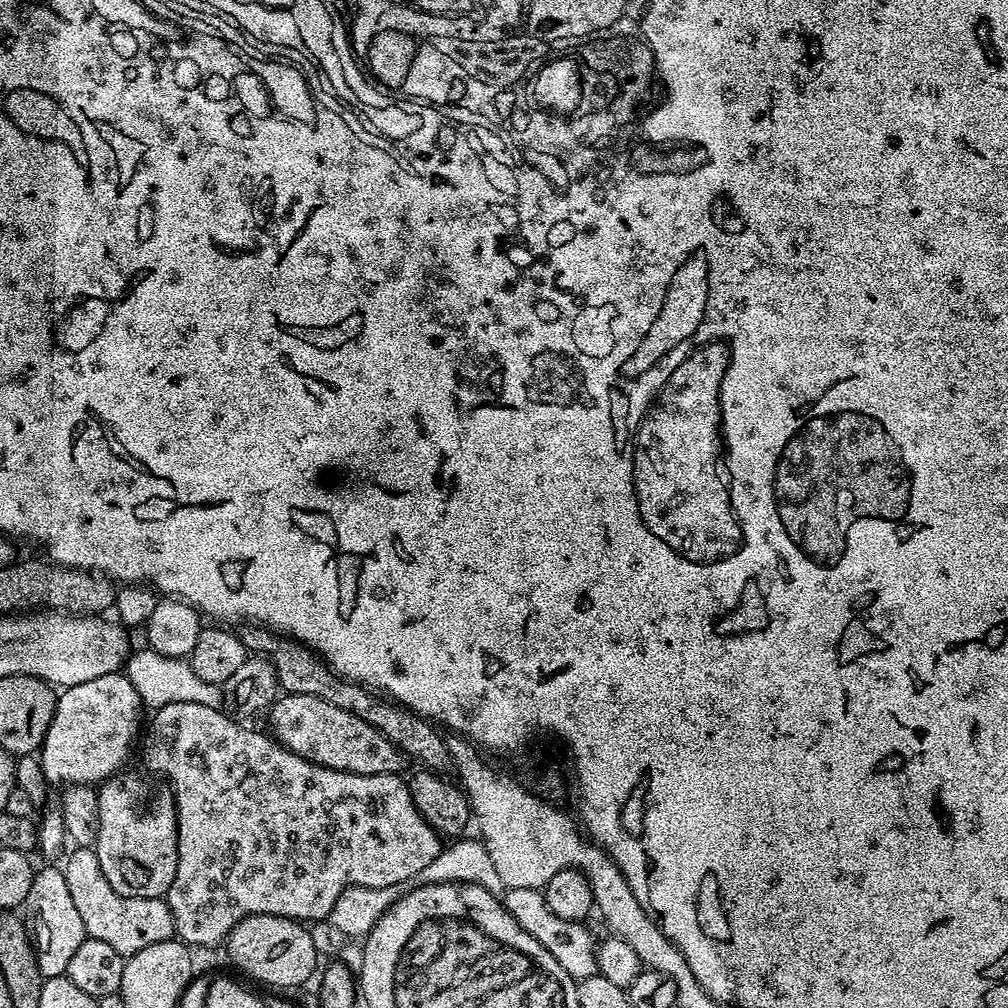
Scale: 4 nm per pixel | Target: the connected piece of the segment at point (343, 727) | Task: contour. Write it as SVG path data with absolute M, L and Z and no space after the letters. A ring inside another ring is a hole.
M310 694L281 695L267 713L276 743L330 770L354 774L403 773L406 756L368 721Z

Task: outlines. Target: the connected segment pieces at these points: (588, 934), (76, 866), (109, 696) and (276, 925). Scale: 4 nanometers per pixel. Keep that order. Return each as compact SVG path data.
M509 888L503 893L502 903L514 918L514 922L518 922L518 926L526 930L530 938L542 942L542 946L546 946L546 950L550 950L550 954L558 958L558 966L562 966L562 970L566 970L566 974L570 974L573 980L579 982L597 975L597 941L592 940L592 932L587 928L587 923L556 917L554 911L547 906L543 891L540 890Z
M73 847L71 851L68 861L62 864L62 871L74 907L82 917L82 926L86 926L91 939L106 942L118 950L118 954L127 958L146 946L154 946L154 942L170 940L176 936L174 918L167 899L126 898L115 892L110 882L106 882L106 874L102 874L102 866L98 866L95 848Z
M123 671L63 689L56 697L53 720L38 749L49 785L96 786L117 775L125 767L128 747L140 728L140 711L138 690Z
M254 914L239 920L228 936L226 949L228 956L248 976L269 984L269 989L296 988L304 984L317 971L318 953L314 946L311 931L301 921L271 916L270 914Z

